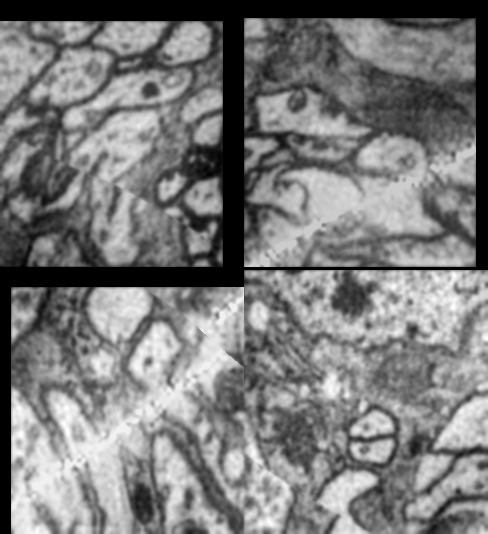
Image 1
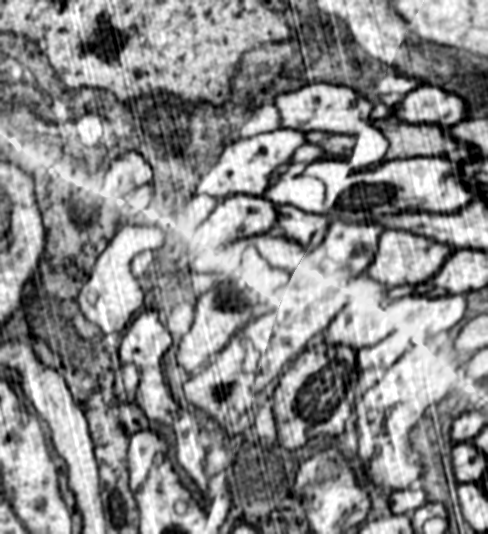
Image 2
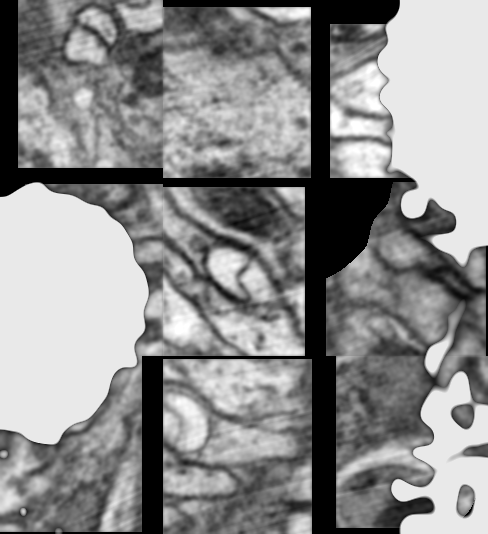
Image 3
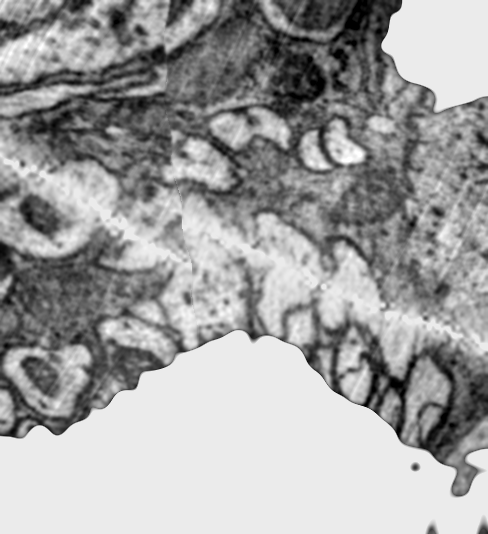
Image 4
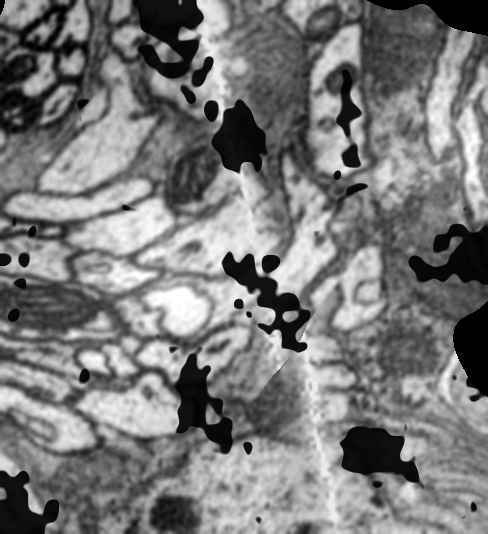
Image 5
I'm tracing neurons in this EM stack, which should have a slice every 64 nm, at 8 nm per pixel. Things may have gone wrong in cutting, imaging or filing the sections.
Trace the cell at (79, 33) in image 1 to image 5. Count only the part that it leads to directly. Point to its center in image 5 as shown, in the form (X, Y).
(113, 274)

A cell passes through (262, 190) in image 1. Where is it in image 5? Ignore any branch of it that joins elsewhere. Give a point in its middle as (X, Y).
(123, 364)

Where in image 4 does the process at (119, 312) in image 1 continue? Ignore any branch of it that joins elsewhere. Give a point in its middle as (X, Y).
(235, 130)

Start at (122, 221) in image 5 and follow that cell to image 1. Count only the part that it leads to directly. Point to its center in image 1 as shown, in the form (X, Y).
(80, 72)

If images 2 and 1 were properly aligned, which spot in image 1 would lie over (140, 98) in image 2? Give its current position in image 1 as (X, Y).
(381, 352)

